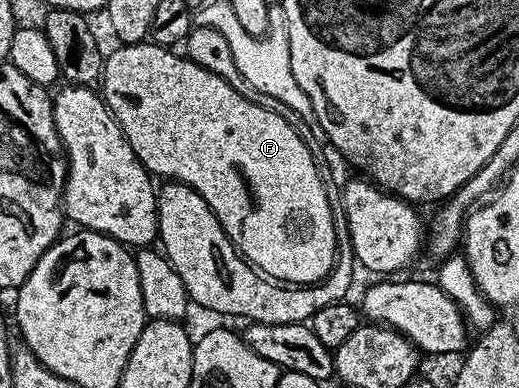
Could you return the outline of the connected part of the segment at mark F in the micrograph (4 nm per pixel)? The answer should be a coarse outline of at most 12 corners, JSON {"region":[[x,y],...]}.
{"region":[[150,40],[101,97],[279,284],[335,267],[314,157],[273,112]]}

